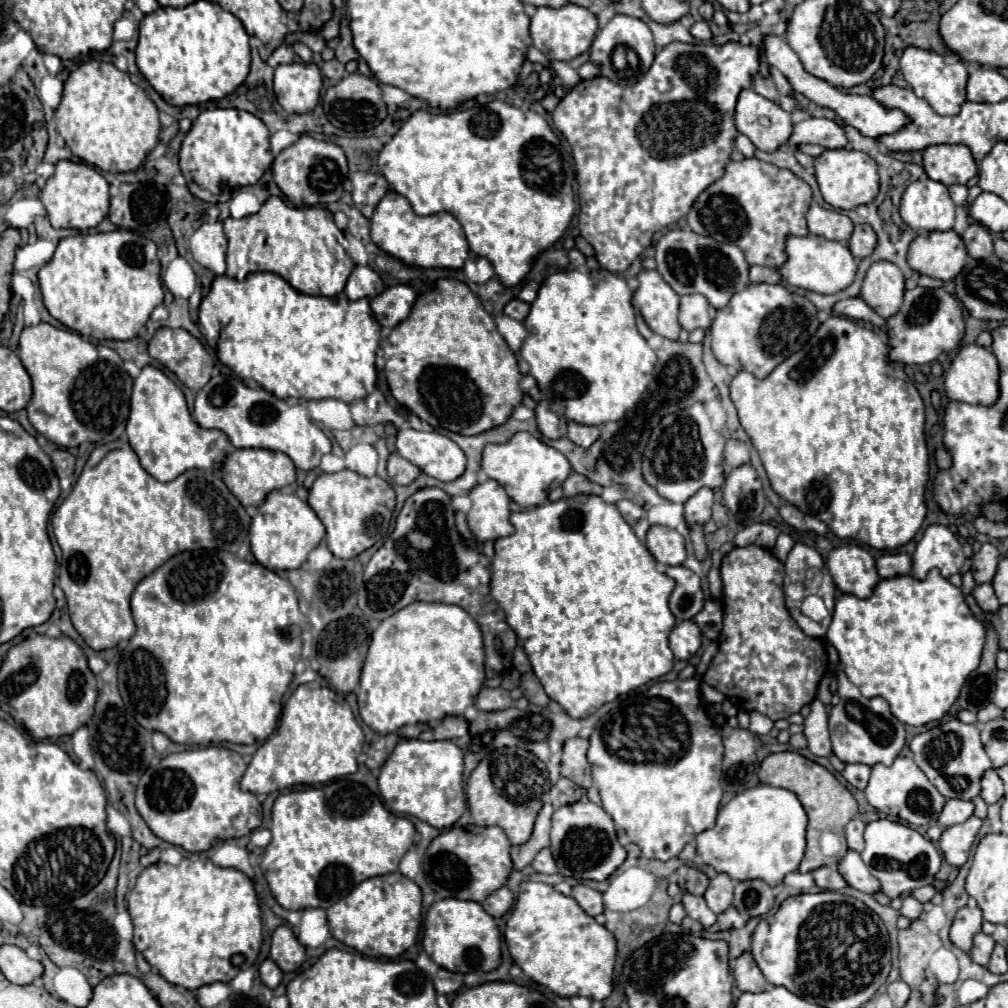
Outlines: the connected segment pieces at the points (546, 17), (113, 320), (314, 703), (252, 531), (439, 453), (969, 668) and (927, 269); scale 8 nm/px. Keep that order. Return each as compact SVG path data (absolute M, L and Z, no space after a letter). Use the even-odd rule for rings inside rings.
M566 3L560 9L538 7L534 17L530 19L532 45L540 49L548 59L554 59L554 61L570 61L580 53L584 53L592 45L596 31L598 31L596 15L590 13L586 7L580 7L574 3Z
M116 229L112 233L74 235L58 243L54 257L38 271L40 291L46 309L54 319L72 331L86 337L106 339L132 339L140 327L150 319L156 305L162 303L164 293L160 287L160 261L156 257L156 245L128 229Z
M300 685L284 705L276 735L266 739L252 755L240 789L254 795L268 795L294 785L328 783L336 777L356 773L356 759L362 751L362 743L364 733L344 699L328 687L314 689L310 685Z
M280 489L270 491L264 503L258 507L258 515L252 519L248 529L248 539L252 555L256 561L268 569L298 569L308 553L324 539L324 525L310 509L310 505L298 499L294 493L284 493Z
M400 429L396 435L398 453L420 471L440 481L454 481L466 469L464 451L448 437L436 431Z
M932 569L924 581L916 581L912 575L882 579L868 599L842 595L836 601L832 623L826 633L826 639L840 655L842 671L860 693L868 699L884 697L892 715L914 727L942 719L948 713L966 677L980 665L984 637L984 625L974 619L962 591L950 585L936 569Z
M954 231L920 233L908 249L908 265L932 279L950 281L966 263L966 247Z

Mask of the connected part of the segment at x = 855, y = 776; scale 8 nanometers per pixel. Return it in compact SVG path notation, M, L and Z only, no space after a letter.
M852 763L852 765L846 765L842 775L850 785L864 791L866 785L868 785L868 779L870 779L870 767L862 765L862 763Z

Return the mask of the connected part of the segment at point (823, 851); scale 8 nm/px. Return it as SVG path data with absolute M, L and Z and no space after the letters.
M772 753L760 763L758 777L762 783L772 787L784 787L800 799L806 815L808 815L808 831L806 831L806 853L798 867L798 873L808 873L824 865L834 865L847 853L848 846L845 840L845 826L850 819L858 815L858 805L850 791L822 765L796 755L778 755Z

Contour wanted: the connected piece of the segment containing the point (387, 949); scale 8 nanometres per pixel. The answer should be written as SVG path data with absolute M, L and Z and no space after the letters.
M388 873L362 881L350 895L336 901L326 911L334 939L362 955L394 959L418 939L422 923L422 891L402 873Z

